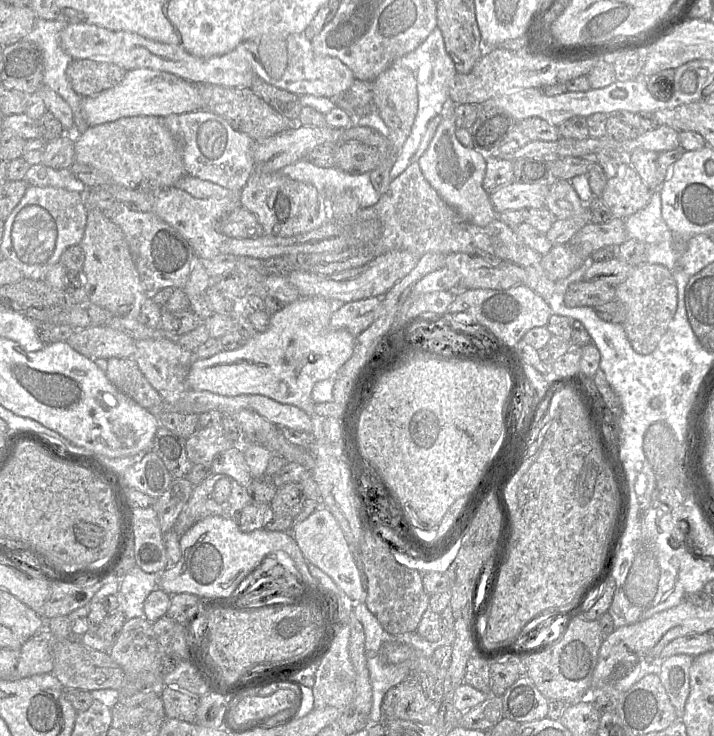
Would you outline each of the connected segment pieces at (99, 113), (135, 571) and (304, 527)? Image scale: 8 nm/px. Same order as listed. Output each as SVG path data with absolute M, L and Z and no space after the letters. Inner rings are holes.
M145 68L127 71L123 80L116 86L99 94L84 97L82 101L82 113L89 127L114 122L125 117L166 117L201 109L202 100L197 84L167 72Z
M135 566L121 578L120 588L116 594L119 602L118 610L127 620L144 617L144 601L157 589L158 575L146 573Z
M319 507L304 521L295 525L291 533L307 562L317 566L330 576L349 598L355 602L366 602L367 592L363 587L361 573L352 554L352 547L328 509Z

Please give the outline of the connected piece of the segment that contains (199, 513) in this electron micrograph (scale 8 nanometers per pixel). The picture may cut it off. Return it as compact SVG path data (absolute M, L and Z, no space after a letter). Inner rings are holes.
M213 474L202 483L194 486L190 499L177 517L172 530L180 537L195 523L209 516L237 518L244 507L251 503L247 489L226 474Z

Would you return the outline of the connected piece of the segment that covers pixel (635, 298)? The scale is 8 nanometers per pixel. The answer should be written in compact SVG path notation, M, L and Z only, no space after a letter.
M644 263L633 267L627 279L615 287L615 299L626 308L626 318L622 323L627 338L635 352L641 355L652 353L665 334L677 309L678 292L672 273L663 265Z

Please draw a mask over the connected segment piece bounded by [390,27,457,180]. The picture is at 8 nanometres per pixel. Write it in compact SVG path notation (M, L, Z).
M435 27L429 36L413 51L399 59L400 63L411 70L415 76L418 93L418 110L411 132L399 154L393 160L390 171L390 179L394 180L400 176L412 163L412 157L417 151L422 137L424 136L428 123L440 115L448 99L449 85L457 74L455 65L445 49L441 30Z

